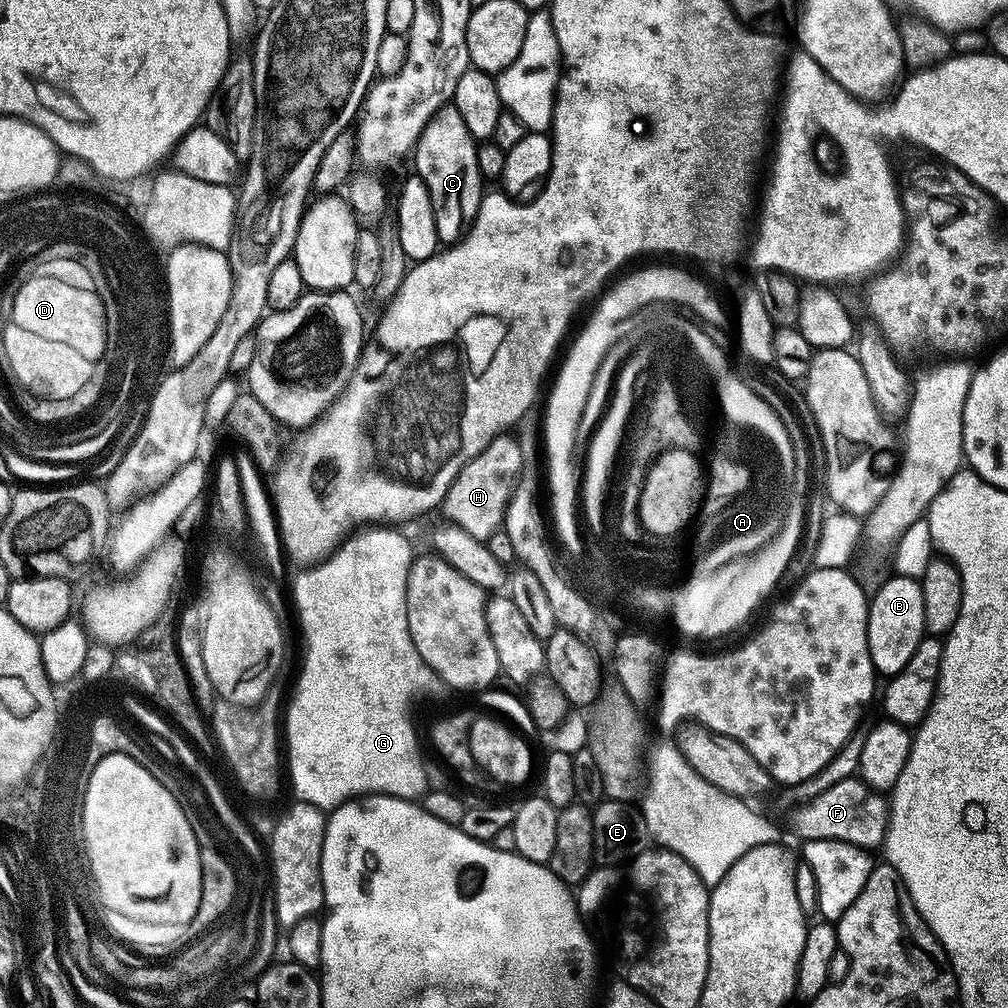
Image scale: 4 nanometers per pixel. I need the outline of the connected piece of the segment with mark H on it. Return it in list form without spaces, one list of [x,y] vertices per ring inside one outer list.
[[[512,434],[496,436],[473,460],[466,462],[454,478],[450,490],[444,495],[442,511],[451,523],[457,524],[466,534],[488,541],[501,531],[508,514],[508,500],[524,472],[524,448]]]

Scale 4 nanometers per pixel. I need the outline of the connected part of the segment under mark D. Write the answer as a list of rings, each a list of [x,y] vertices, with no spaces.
[[[36,275],[17,288],[10,320],[20,320],[20,324],[24,324],[24,328],[32,328],[32,332],[44,332],[44,336],[52,336],[52,340],[64,340],[64,344],[80,348],[84,356],[96,356],[103,361],[107,346],[107,322],[102,302],[95,291],[78,290],[77,287],[66,286],[58,278]]]

